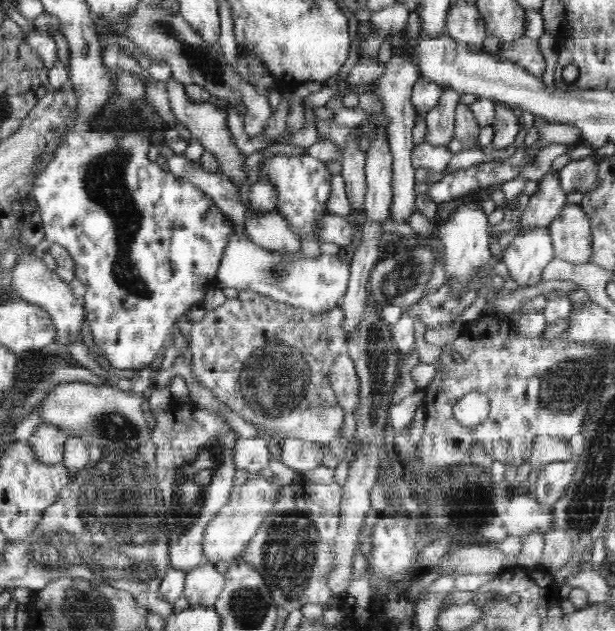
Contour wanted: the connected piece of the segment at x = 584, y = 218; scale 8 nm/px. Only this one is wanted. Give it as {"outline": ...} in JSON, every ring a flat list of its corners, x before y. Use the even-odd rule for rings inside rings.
{"outline":[[577,204,566,205,548,226,557,259,584,264,592,256,589,217]]}

